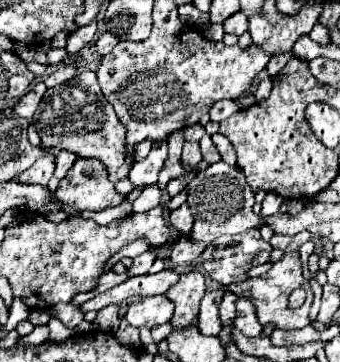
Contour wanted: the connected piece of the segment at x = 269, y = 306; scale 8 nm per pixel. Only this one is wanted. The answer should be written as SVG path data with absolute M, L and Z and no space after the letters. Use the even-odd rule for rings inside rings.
M285 253L281 261L277 261L265 275L261 277L248 278L241 283L232 283L227 287L228 291L231 291L237 295L237 297L253 297L255 301L255 307L257 307L257 319L259 323L265 327L265 325L275 325L279 329L303 329L307 325L311 325L311 317L309 317L309 309L311 309L311 303L313 303L313 291L311 291L311 285L309 281L303 277L301 273L301 261L299 261L299 253ZM295 287L303 287L307 291L307 299L305 299L305 305L297 311L289 311L287 309L287 299L291 295L291 291Z

